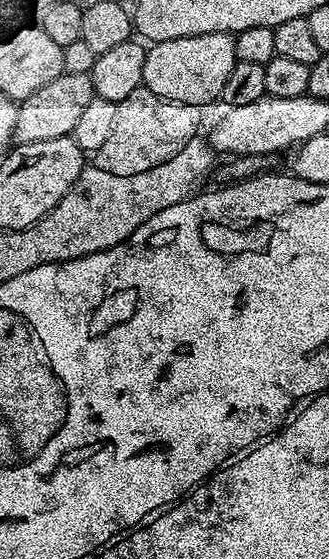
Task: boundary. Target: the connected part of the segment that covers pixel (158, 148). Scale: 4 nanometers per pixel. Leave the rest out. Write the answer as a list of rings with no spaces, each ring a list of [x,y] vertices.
[[[138,86],[131,95],[125,96],[125,100],[117,102],[117,121],[113,124],[113,132],[105,144],[94,151],[93,164],[101,168],[101,172],[113,172],[113,176],[137,176],[137,172],[149,172],[149,168],[157,168],[157,164],[173,160],[173,156],[177,156],[189,140],[197,137],[203,113],[193,104],[165,100],[148,86]]]

